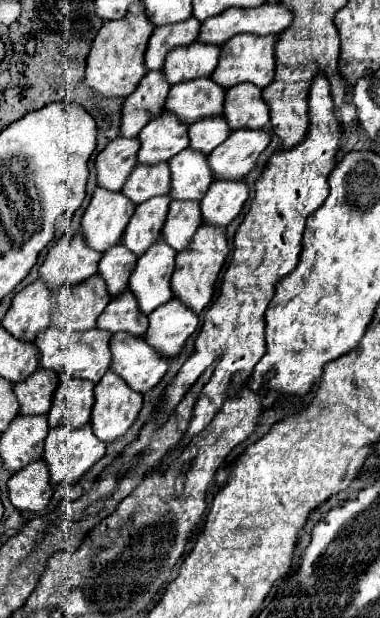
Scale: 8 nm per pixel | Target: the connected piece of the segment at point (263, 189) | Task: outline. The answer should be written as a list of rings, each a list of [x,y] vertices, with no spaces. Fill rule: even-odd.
[[[322,73],[316,75],[310,83],[308,117],[310,127],[306,137],[290,149],[276,149],[268,159],[266,169],[260,173],[254,185],[254,199],[250,209],[234,235],[234,251],[222,277],[220,295],[204,315],[192,357],[182,365],[176,379],[166,387],[166,395],[160,405],[164,417],[168,417],[168,409],[180,403],[186,387],[192,387],[204,369],[210,367],[216,357],[220,357],[210,381],[202,387],[202,393],[194,405],[190,429],[180,441],[178,449],[192,439],[192,425],[208,425],[212,421],[224,403],[224,395],[228,395],[230,383],[238,385],[240,381],[246,381],[254,365],[264,355],[264,311],[274,297],[274,283],[296,267],[302,249],[306,217],[314,213],[328,197],[328,175],[336,165],[336,153],[342,143],[342,127],[336,119],[330,83]]]

